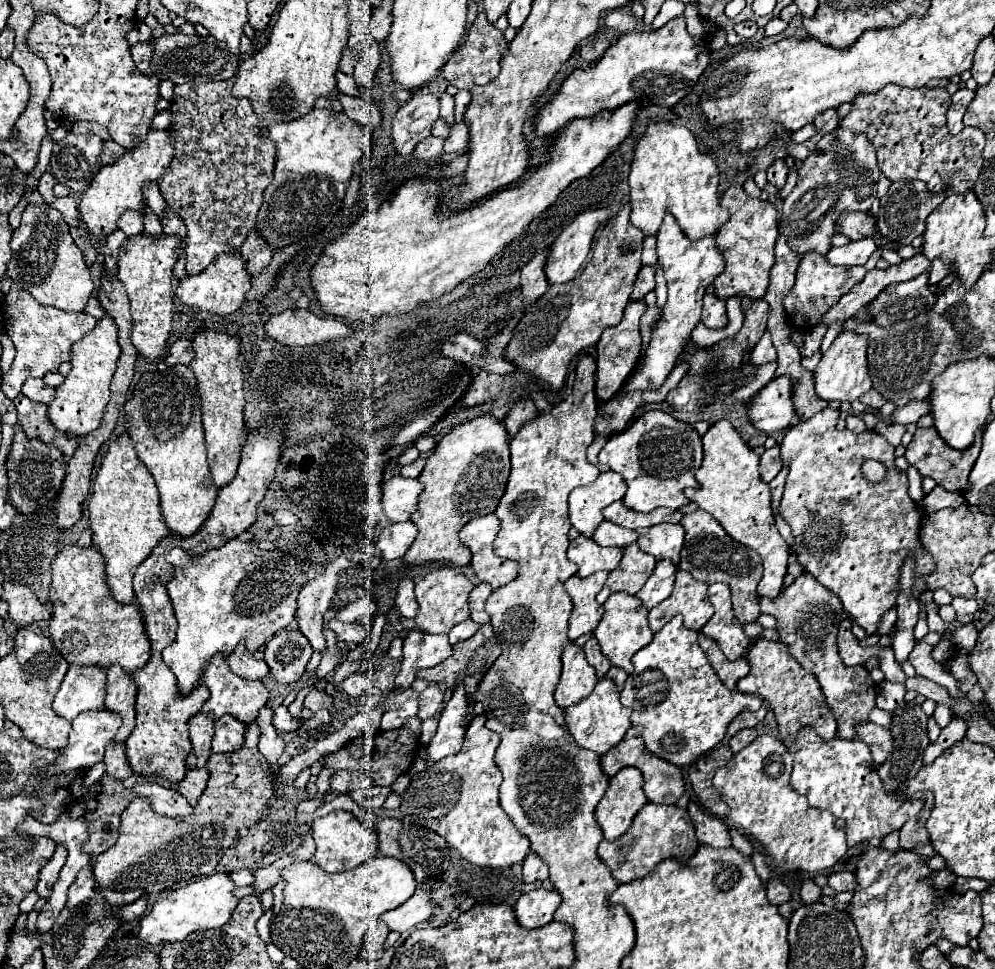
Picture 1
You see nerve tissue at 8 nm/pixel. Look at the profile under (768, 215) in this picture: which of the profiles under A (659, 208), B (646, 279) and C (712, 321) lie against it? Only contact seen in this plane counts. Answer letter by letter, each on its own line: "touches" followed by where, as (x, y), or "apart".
A: touches (725, 210)
B: apart
C: touches (717, 297)

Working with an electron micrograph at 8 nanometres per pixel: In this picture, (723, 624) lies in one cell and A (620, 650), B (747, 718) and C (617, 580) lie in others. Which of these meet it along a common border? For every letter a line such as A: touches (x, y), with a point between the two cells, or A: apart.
A: apart
B: apart
C: apart

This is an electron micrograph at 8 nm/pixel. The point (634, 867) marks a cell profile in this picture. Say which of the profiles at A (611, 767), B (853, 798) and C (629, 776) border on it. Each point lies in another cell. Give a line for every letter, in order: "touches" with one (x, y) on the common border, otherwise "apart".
A: touches (661, 803)
B: apart
C: touches (629, 827)

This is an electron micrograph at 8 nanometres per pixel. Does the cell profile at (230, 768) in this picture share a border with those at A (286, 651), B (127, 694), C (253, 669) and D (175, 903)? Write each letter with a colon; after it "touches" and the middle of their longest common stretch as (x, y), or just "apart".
A: apart
B: apart
C: apart
D: touches (192, 881)

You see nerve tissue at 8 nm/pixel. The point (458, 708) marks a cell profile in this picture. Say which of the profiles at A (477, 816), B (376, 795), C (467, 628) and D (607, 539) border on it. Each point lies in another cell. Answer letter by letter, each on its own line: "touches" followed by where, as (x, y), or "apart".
A: touches (456, 752)
B: apart
C: apart
D: apart

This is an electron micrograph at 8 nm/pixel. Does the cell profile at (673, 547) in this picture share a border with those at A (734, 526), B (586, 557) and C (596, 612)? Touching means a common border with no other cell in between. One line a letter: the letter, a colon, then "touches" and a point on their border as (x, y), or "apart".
A: apart
B: apart
C: apart

